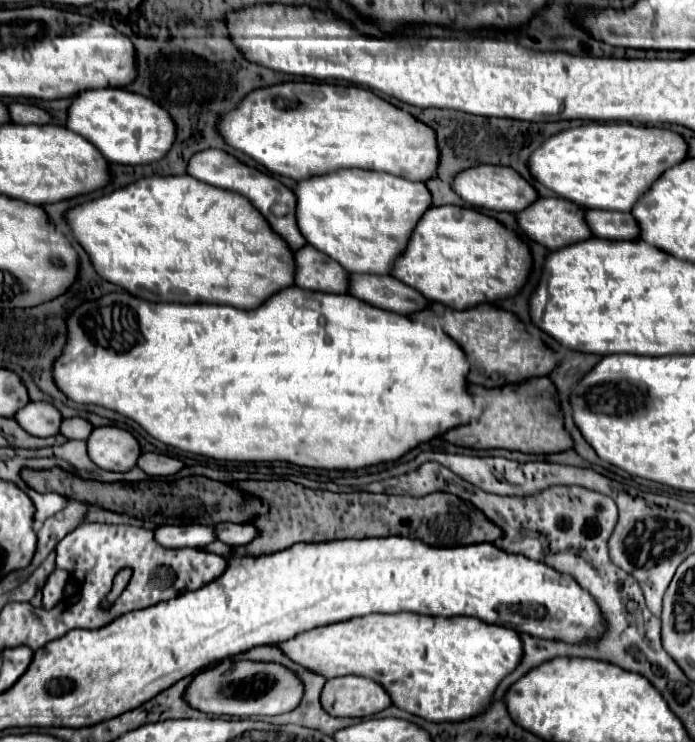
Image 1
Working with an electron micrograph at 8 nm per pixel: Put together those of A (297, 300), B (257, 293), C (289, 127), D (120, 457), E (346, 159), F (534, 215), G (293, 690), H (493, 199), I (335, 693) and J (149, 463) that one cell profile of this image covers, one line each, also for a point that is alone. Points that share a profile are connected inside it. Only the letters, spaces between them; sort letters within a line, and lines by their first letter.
A
B
C E
D
F
G
H
I
J

